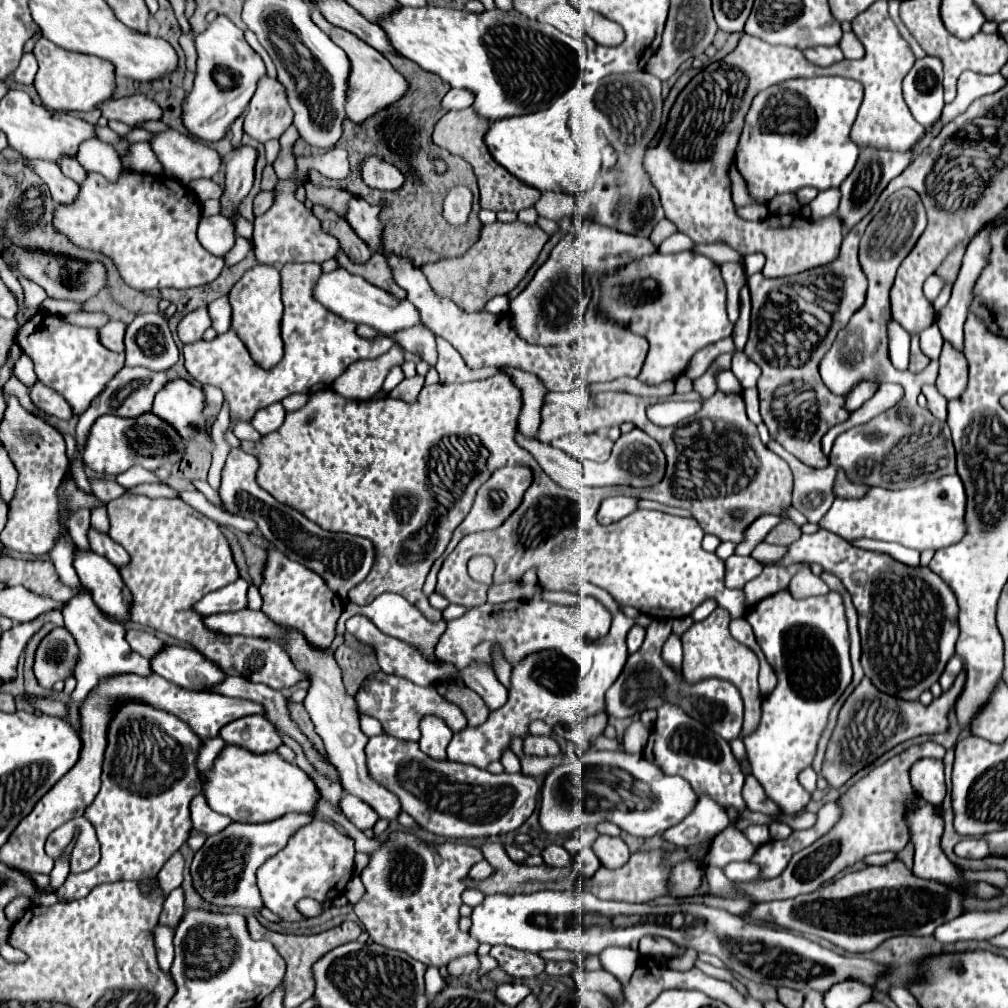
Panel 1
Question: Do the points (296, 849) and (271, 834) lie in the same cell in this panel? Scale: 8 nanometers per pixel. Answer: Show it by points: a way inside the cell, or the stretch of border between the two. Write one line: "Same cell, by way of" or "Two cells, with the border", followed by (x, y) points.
Two cells, with the border (263, 906), (257, 886), (257, 870), (269, 858), (281, 852), (287, 845), (288, 839), (304, 825), (311, 823), (314, 815)

